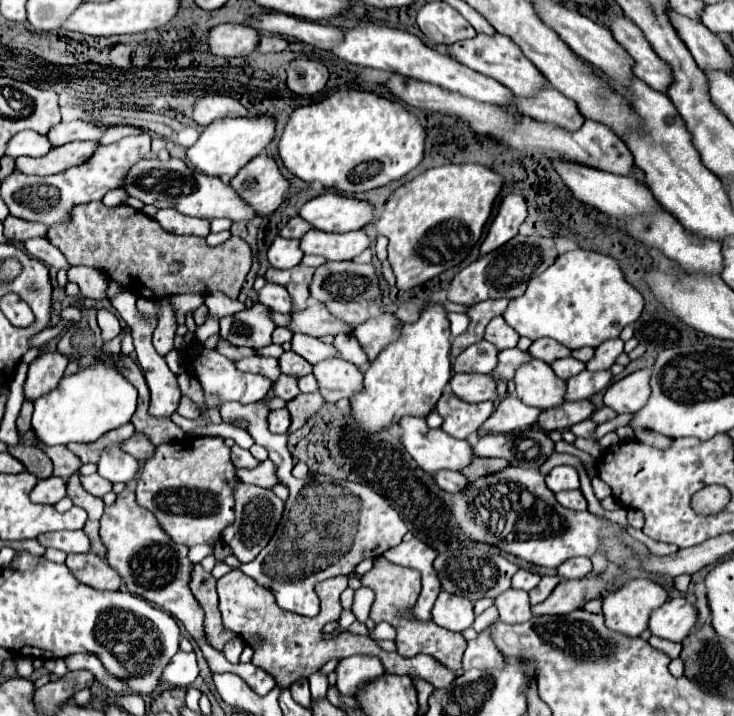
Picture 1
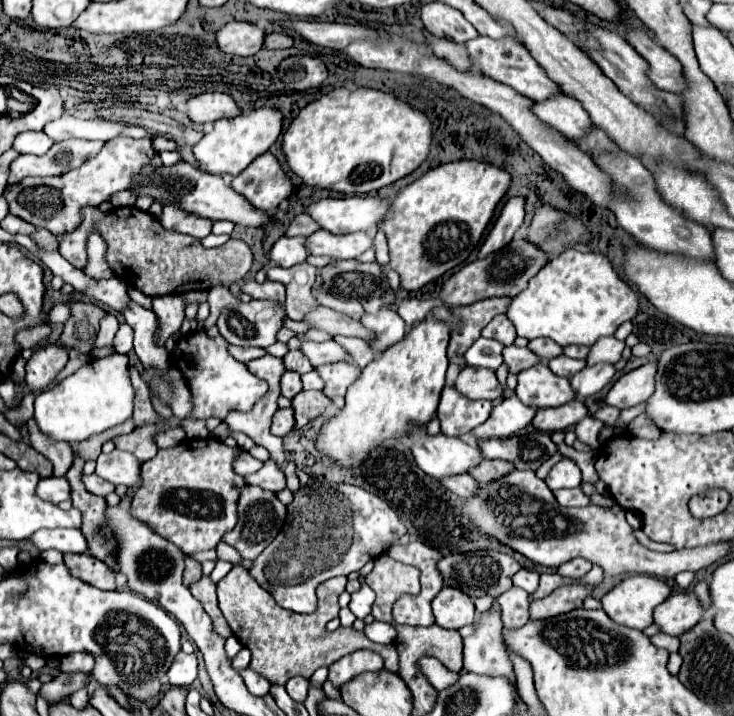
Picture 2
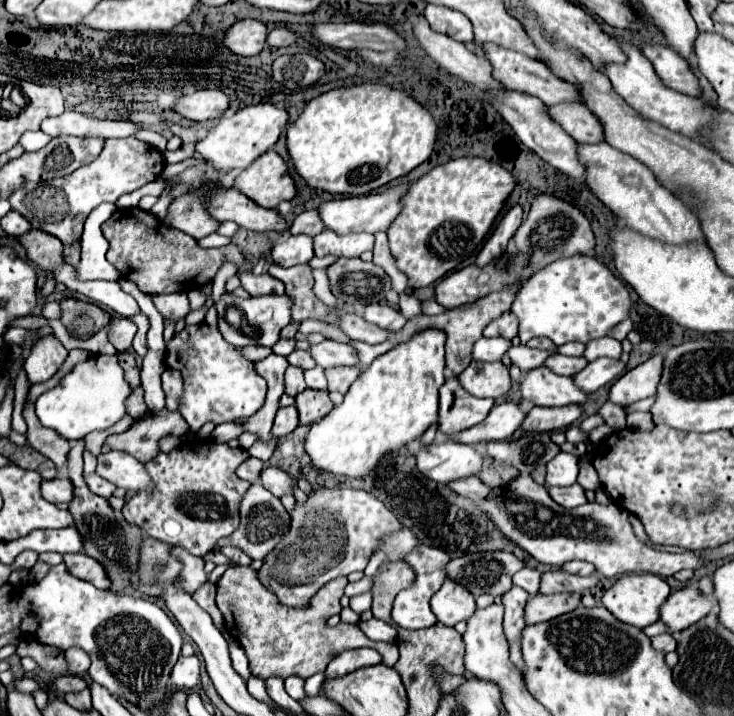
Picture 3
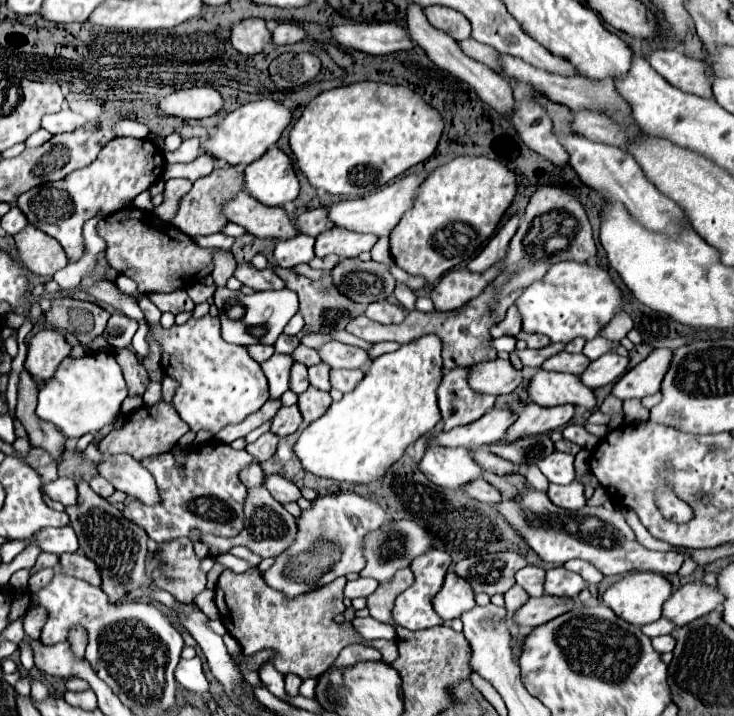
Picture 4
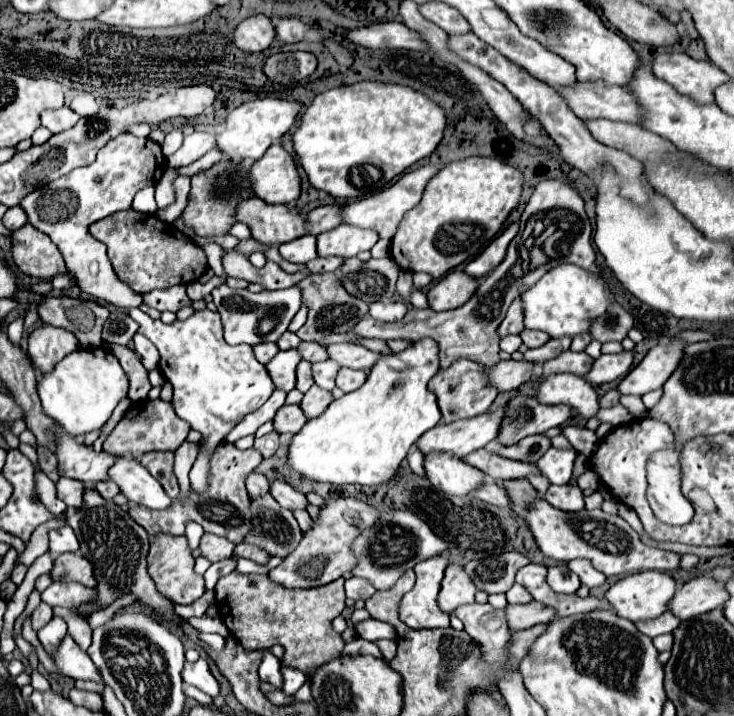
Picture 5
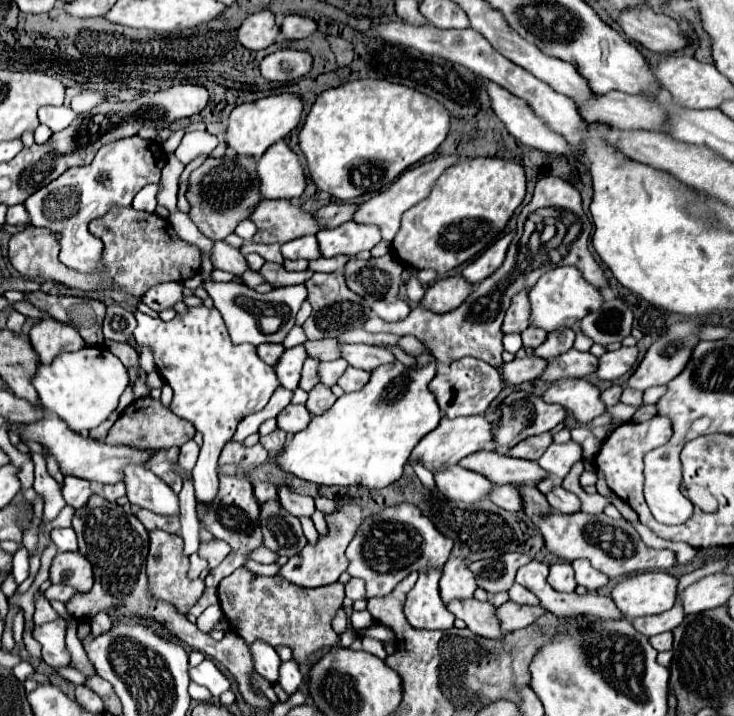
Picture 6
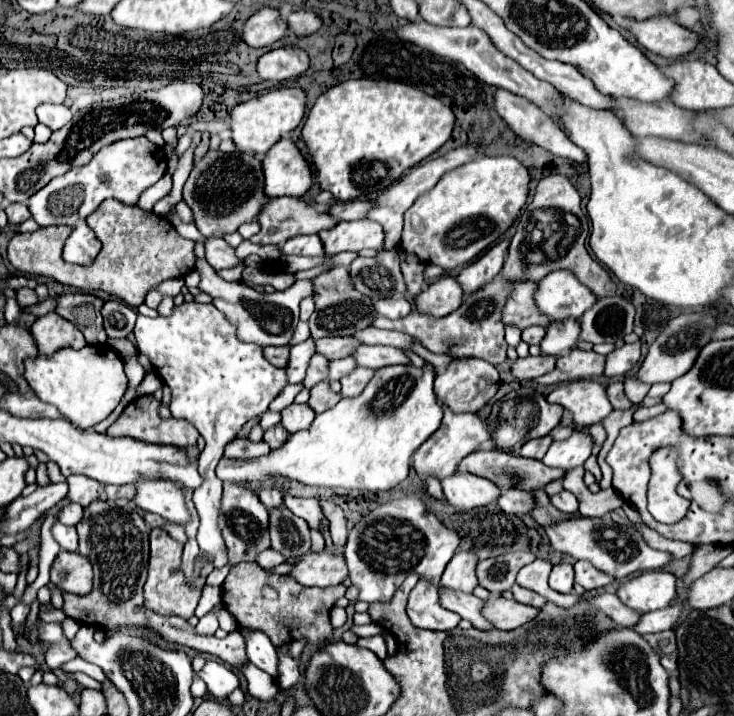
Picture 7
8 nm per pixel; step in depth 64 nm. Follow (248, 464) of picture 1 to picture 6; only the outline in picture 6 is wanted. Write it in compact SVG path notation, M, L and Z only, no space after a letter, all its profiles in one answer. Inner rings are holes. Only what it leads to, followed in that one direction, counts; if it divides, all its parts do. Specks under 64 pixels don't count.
M254 482L254 494L264 504L268 500L276 500L278 498L278 486L274 486L270 482Z

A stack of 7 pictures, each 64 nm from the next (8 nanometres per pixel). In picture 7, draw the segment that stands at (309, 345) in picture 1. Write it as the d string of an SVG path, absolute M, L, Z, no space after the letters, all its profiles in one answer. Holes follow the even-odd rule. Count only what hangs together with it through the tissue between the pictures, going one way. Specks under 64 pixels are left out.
M362 346L352 356L360 366L374 368L374 370L390 364L410 364L406 352L394 346Z

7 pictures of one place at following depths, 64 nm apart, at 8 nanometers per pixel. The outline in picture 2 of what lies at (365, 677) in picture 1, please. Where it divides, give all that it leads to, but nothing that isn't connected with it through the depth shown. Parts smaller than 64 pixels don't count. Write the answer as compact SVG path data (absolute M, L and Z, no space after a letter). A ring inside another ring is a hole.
M356 650L356 652L352 652L352 654L348 654L348 656L336 660L334 664L328 666L328 680L336 688L340 688L342 684L352 680L354 676L358 676L362 672L368 672L368 670L376 672L380 668L384 668L384 662L376 652L372 652L372 650Z

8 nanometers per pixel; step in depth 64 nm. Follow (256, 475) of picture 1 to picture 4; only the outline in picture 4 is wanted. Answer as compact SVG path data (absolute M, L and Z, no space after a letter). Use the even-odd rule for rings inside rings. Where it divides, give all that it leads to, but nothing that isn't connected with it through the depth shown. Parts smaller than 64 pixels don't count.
M266 476L264 486L268 488L268 492L270 492L280 504L296 502L296 500L302 496L300 490L298 490L290 480L286 480L284 476Z

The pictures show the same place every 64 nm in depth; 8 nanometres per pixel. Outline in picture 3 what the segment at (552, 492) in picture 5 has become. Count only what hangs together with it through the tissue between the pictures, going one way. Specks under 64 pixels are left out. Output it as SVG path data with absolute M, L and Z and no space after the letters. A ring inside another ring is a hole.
M572 484L566 488L548 488L552 500L564 508L576 508L586 504L586 496L584 496L584 488L580 484Z

